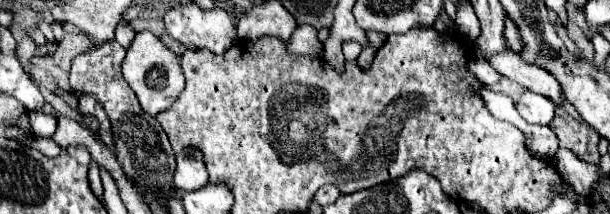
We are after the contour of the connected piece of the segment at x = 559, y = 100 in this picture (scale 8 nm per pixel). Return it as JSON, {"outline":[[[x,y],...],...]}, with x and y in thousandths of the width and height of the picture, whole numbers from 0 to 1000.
{"outline":[[[844,243],[815,252],[815,262],[802,271],[802,290],[805,290],[805,308],[808,308],[811,327],[818,327],[825,355],[844,374],[848,393],[861,402],[861,411],[870,421],[870,430],[884,430],[884,439],[897,449],[913,505],[923,505],[923,495],[926,495],[920,402],[916,402],[916,383],[913,383],[897,327],[857,290],[857,280],[851,271],[851,252],[844,252]]]}

